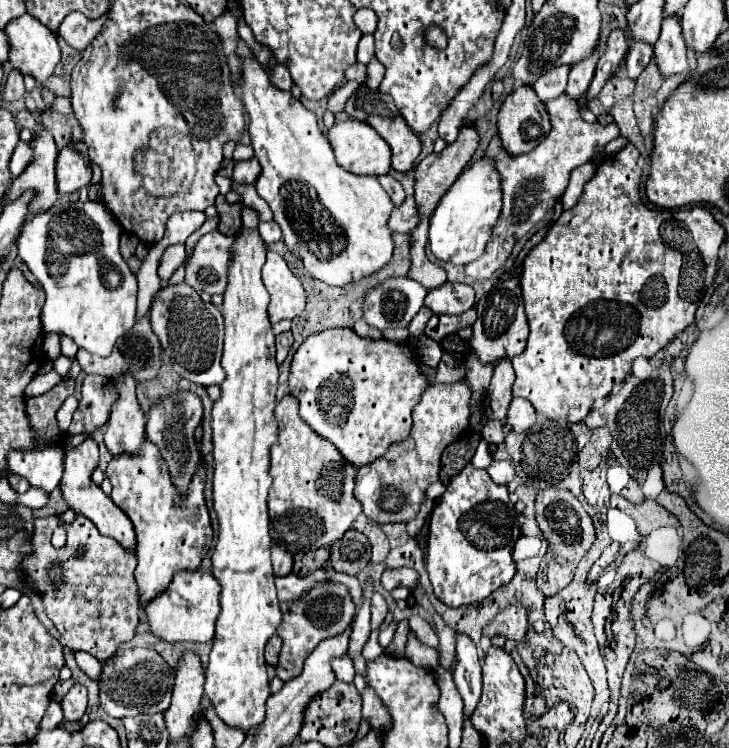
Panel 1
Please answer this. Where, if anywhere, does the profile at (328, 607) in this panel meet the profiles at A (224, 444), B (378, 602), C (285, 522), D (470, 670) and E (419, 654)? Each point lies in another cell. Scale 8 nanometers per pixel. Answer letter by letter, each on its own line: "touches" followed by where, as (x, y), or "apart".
A: touches (281, 617)
B: apart
C: apart
D: apart
E: apart

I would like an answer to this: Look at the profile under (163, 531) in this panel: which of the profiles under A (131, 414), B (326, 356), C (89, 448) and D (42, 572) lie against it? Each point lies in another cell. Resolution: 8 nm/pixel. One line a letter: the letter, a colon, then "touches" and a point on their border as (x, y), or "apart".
A: touches (130, 455)
B: apart
C: touches (127, 517)
D: touches (136, 583)

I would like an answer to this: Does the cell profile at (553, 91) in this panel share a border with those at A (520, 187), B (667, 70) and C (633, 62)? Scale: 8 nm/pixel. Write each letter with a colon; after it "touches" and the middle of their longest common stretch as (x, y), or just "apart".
A: touches (554, 98)
B: apart
C: apart

